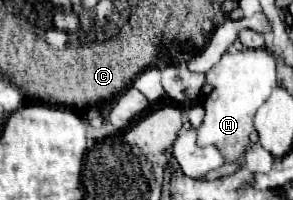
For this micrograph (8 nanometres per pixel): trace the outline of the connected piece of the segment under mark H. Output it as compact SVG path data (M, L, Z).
M229 50L207 72L207 82L213 86L213 90L203 104L205 118L197 128L197 144L215 144L221 150L225 164L235 162L251 146L249 136L255 130L255 112L277 86L275 58L267 50Z

